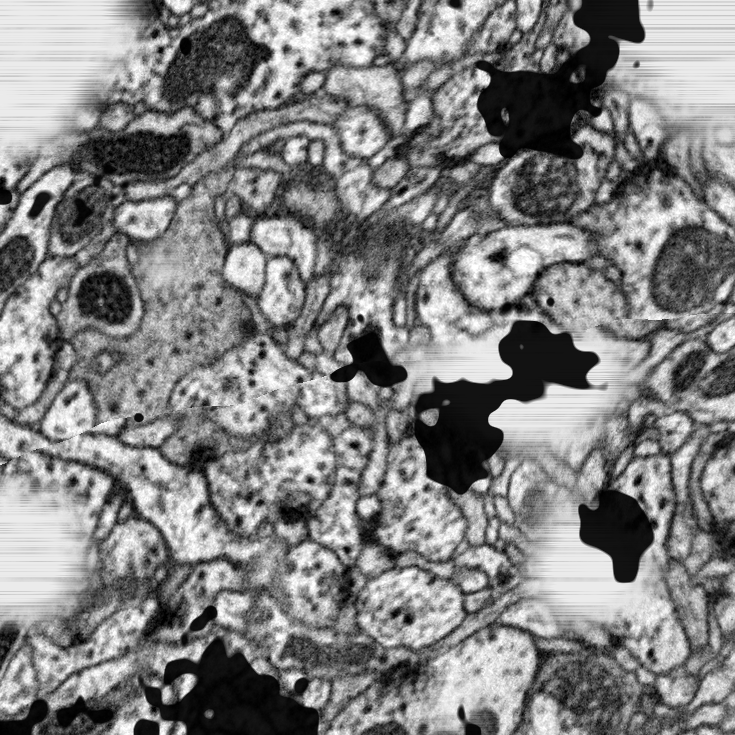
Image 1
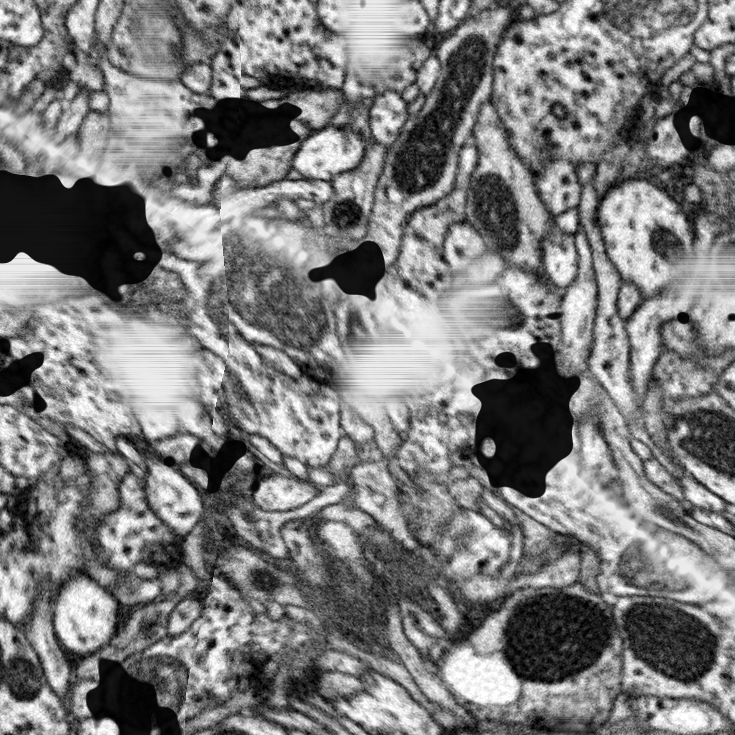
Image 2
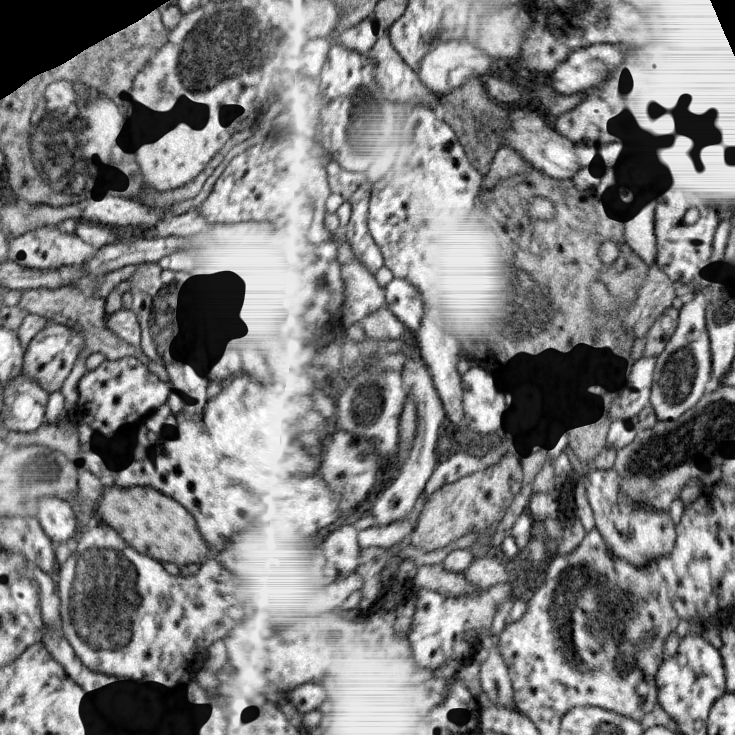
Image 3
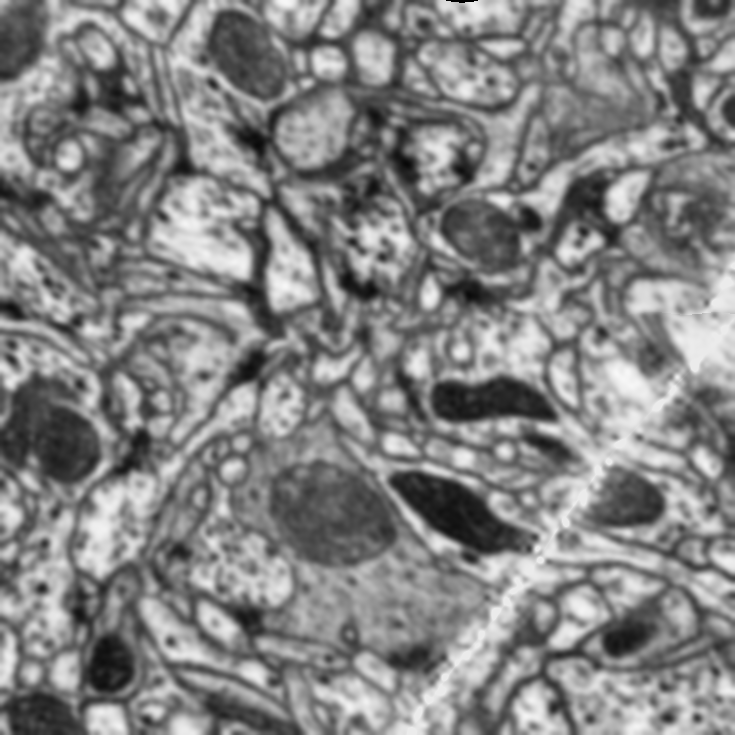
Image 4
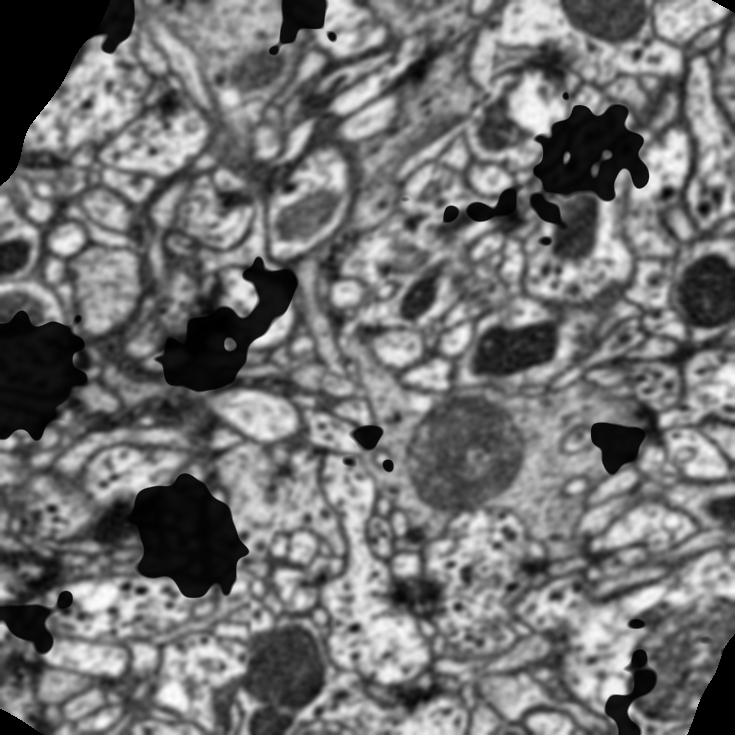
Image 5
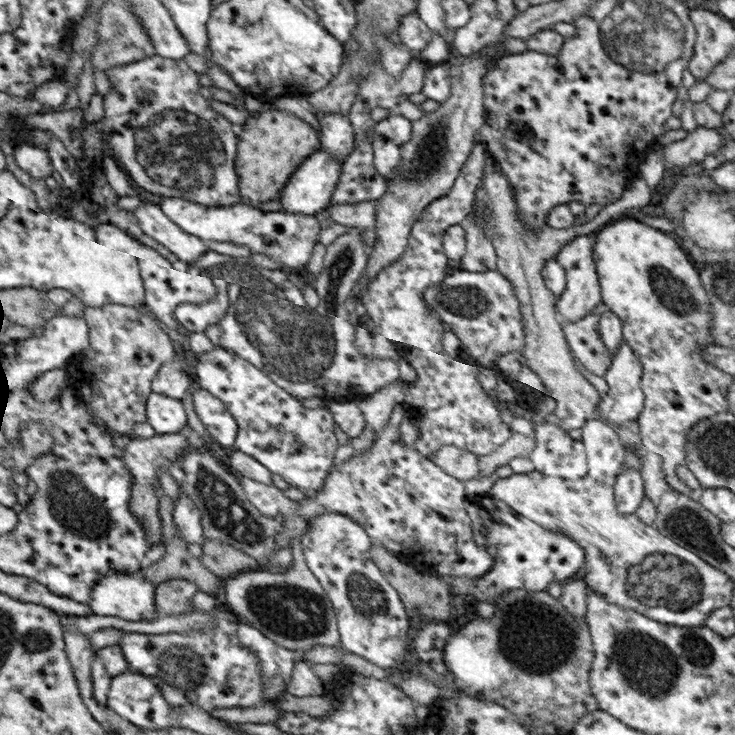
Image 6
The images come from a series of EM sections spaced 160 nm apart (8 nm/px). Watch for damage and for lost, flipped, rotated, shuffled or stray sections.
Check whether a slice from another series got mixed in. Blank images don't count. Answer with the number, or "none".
none

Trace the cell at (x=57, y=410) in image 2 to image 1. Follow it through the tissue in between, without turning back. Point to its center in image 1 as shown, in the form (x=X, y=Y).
(x=364, y=137)

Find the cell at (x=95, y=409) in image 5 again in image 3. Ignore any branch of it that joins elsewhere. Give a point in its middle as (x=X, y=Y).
(x=125, y=611)

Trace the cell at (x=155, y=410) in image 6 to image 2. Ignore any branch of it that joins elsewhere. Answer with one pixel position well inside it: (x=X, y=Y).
(x=156, y=422)

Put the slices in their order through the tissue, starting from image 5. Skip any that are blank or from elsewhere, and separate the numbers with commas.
5, 4, 3, 1, 6, 2

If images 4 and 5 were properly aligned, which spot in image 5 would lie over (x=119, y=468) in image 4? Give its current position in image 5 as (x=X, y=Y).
(x=333, y=624)

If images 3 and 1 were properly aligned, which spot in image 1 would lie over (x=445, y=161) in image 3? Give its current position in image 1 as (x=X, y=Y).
(x=232, y=494)

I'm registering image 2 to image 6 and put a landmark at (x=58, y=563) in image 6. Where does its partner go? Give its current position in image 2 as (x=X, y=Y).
(x=41, y=589)

